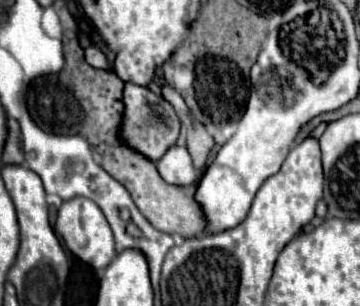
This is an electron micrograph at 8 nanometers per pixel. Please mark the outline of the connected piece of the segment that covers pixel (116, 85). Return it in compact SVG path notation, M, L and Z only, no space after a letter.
M62 41L62 45L64 45L64 69L60 77L66 79L66 85L76 93L88 119L92 115L92 147L100 155L102 169L108 171L116 181L120 181L128 189L140 213L158 231L178 233L182 237L202 235L204 217L198 203L194 201L194 185L180 187L180 185L170 185L162 181L156 169L156 163L150 161L148 157L142 157L142 153L138 153L136 149L130 149L130 145L122 141L120 129L122 129L122 117L124 117L124 103L122 103L124 81L112 71L90 67L84 59L84 51L78 41Z

